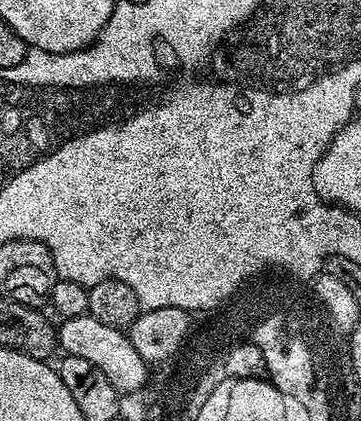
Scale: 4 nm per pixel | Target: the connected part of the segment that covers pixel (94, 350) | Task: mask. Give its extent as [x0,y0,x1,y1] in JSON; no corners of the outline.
[57,314,150,394]

